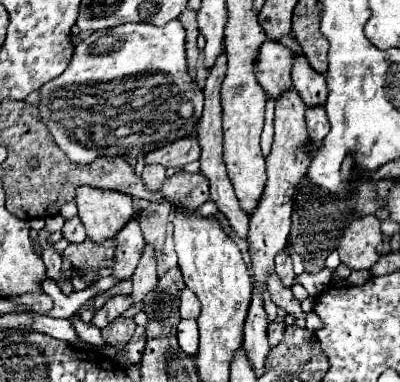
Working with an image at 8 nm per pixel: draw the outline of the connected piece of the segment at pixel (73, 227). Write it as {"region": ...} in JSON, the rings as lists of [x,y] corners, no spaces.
{"region":[[[78,217],[70,219],[64,223],[62,227],[62,237],[68,241],[68,243],[80,243],[86,239],[86,231],[84,231],[84,225]]]}

